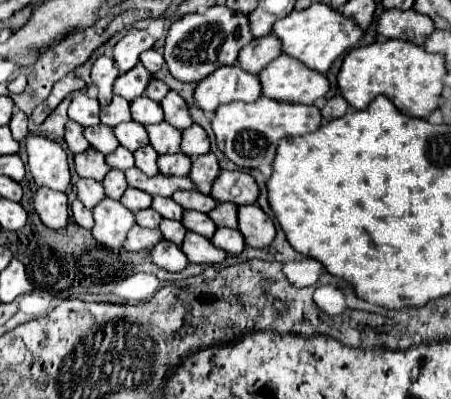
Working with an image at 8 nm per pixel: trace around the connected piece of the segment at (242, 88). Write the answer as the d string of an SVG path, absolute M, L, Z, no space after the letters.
M235 64L229 68L217 68L217 72L201 80L193 92L193 98L203 112L215 112L217 106L227 102L255 102L259 94L261 84L257 84L257 76L241 72Z

